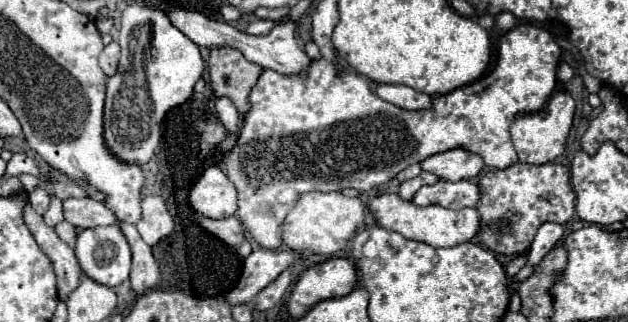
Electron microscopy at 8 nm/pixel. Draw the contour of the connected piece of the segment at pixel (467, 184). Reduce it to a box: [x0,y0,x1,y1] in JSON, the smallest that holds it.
[413,181,479,209]

